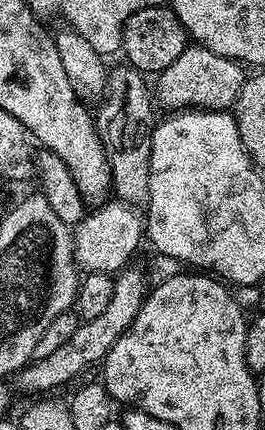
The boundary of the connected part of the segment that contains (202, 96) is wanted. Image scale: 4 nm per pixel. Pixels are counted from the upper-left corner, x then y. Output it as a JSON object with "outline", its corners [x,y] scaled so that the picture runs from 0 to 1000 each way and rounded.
{"outline":[[[709,105],[638,151],[638,160],[596,167],[589,193],[577,193],[577,221],[604,251],[634,249],[657,263],[694,253],[762,253],[774,258],[849,258],[883,251],[894,226],[917,205],[925,181],[921,149],[887,137],[834,133],[789,114],[747,105]]]}

